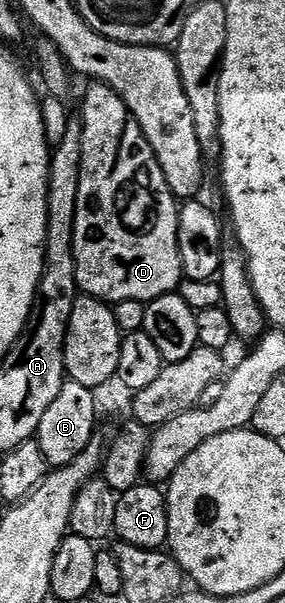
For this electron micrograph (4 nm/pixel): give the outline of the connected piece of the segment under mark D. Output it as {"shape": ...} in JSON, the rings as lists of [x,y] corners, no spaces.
{"shape":[[[90,81],[85,90],[85,99],[81,102],[79,117],[83,120],[83,136],[81,147],[83,148],[83,164],[79,172],[79,204],[75,212],[75,240],[73,251],[75,252],[75,272],[77,273],[77,285],[82,295],[90,298],[99,298],[102,302],[116,304],[123,300],[135,300],[136,302],[151,303],[165,294],[174,293],[183,281],[181,272],[181,257],[179,256],[179,244],[177,243],[177,220],[179,217],[179,202],[173,197],[171,188],[163,176],[163,168],[159,168],[159,160],[151,148],[151,144],[143,136],[139,124],[134,120],[133,114],[127,108],[127,104],[106,82]]]}

